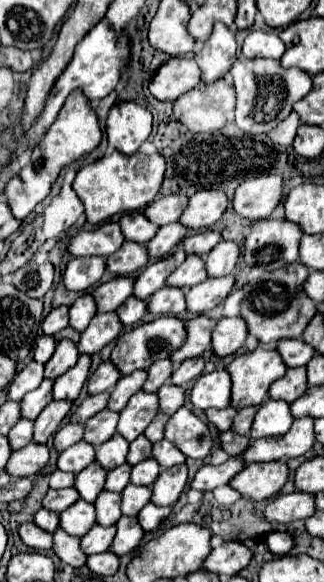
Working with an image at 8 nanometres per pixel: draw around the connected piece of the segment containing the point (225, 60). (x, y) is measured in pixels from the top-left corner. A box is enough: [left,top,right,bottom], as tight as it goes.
[193,23,237,83]

